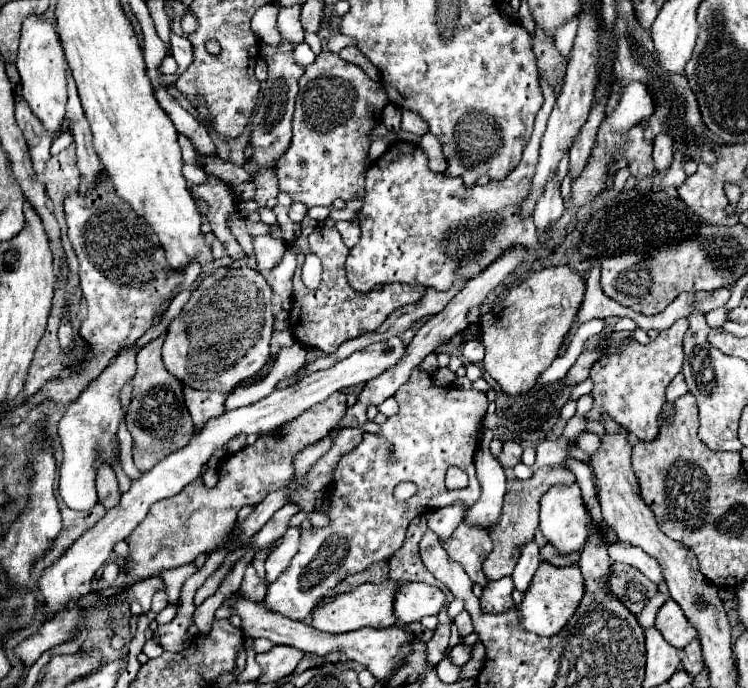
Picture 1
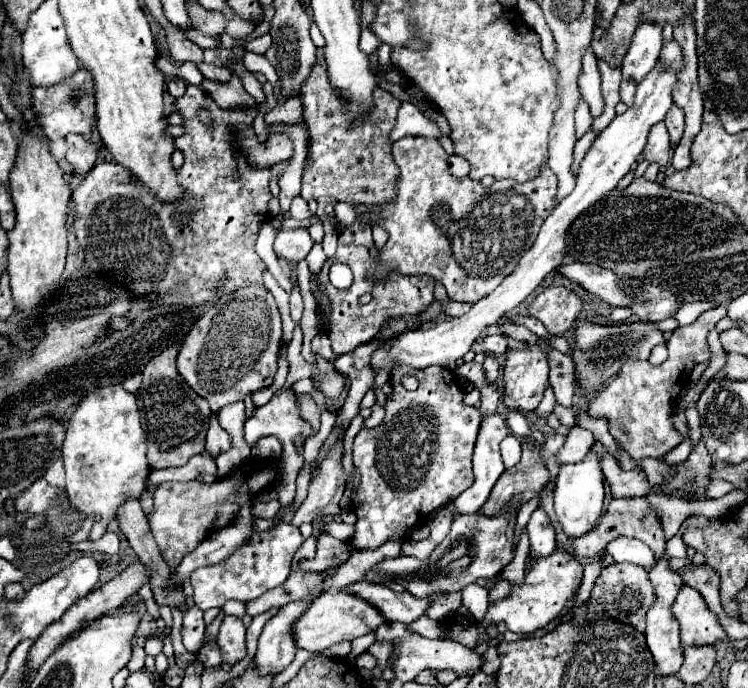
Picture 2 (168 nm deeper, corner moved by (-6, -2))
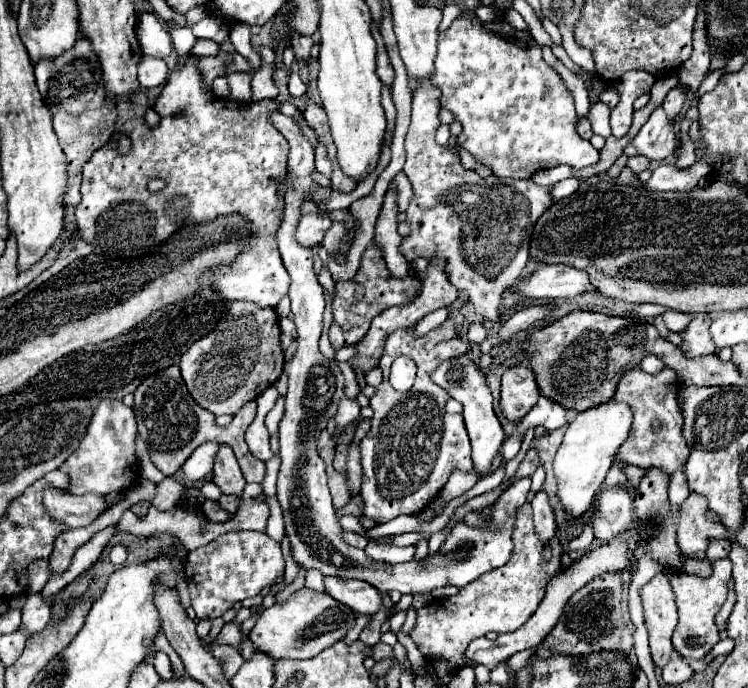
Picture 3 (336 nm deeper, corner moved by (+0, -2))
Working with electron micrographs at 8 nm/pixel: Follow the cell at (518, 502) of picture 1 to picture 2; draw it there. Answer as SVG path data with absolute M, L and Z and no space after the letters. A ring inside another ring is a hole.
M526 441L522 443L522 459L518 461L516 467L506 469L504 475L500 475L496 487L492 489L488 501L480 511L484 515L496 515L514 495L520 495L522 501L528 501L542 491L546 481L548 471L544 467L540 447Z

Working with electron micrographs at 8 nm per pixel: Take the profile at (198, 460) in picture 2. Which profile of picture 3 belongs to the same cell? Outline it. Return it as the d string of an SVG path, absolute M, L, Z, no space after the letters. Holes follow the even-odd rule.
M204 443L200 445L180 467L180 471L174 475L178 479L188 479L188 481L198 481L204 479L206 473L212 471L214 465L214 455L218 451L218 443Z

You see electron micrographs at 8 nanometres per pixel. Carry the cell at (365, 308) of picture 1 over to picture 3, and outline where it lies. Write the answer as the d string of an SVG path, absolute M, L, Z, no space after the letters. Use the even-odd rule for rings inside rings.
M372 245L362 253L362 261L360 261L360 269L358 273L350 279L350 281L336 281L334 287L334 303L332 303L332 311L334 311L334 323L330 327L330 343L334 349L340 347L350 347L356 345L358 341L364 339L364 335L368 333L368 327L372 323L372 319L376 315L380 315L384 309L388 307L396 307L402 303L410 303L412 299L416 299L416 293L422 291L422 283L418 277L408 275L408 277L394 277L390 275L386 261L382 259L382 249ZM356 283L362 283L366 287L366 295L360 303L354 303L354 287Z

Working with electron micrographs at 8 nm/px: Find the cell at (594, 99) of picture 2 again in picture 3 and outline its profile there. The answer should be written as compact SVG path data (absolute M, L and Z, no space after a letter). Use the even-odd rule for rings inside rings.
M594 103L590 107L588 117L590 117L590 125L592 125L594 135L600 135L600 137L612 135L612 131L610 131L610 109L604 103Z

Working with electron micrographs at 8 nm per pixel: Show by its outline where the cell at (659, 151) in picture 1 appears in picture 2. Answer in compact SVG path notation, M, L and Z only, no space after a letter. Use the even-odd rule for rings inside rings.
M674 103L672 109L668 111L664 123L666 123L666 127L668 127L672 145L676 147L676 143L680 143L680 137L682 137L682 131L684 131L684 111Z

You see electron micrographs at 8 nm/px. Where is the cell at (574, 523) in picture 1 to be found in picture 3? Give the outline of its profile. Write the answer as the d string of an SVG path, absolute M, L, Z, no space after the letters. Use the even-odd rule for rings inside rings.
M604 403L598 409L588 409L576 415L568 425L564 441L554 457L554 475L558 481L556 497L562 511L574 519L582 517L602 485L612 461L616 459L616 449L624 443L632 425L632 411L624 403Z

